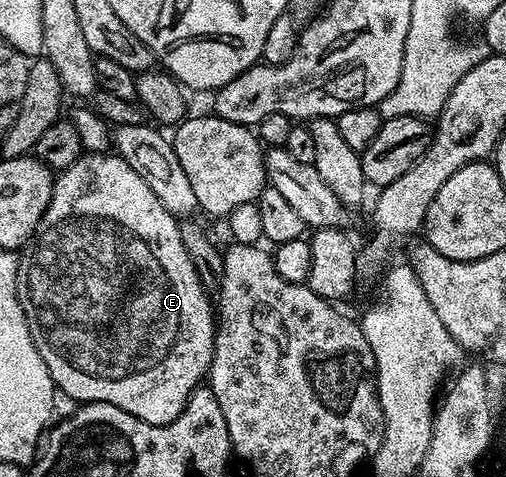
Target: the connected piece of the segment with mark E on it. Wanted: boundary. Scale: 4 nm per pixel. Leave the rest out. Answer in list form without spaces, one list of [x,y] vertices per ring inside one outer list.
[[[109,151],[85,153],[74,165],[56,174],[51,203],[43,215],[41,228],[33,234],[32,241],[25,246],[17,262],[17,298],[29,324],[31,339],[35,339],[39,355],[43,355],[43,363],[47,363],[47,371],[54,386],[67,391],[78,403],[111,403],[135,415],[135,419],[143,419],[143,423],[166,425],[185,410],[187,399],[206,380],[209,364],[213,362],[215,305],[209,302],[212,301],[210,294],[199,283],[199,275],[187,255],[187,247],[183,247],[178,218],[169,213],[167,207],[159,203],[159,199],[155,199],[155,191],[143,183],[143,175],[139,175],[124,159]]]

